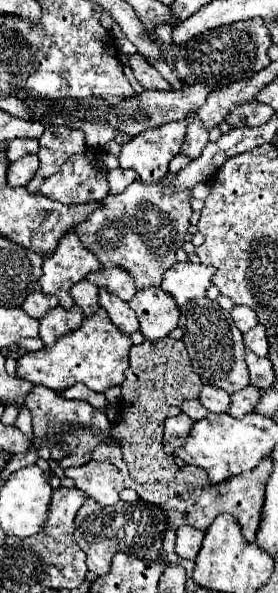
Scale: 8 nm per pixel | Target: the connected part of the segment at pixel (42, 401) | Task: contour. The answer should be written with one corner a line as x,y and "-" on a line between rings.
32,387
26,395
26,407
32,413
34,435
48,435
52,427
60,427
60,423
96,423
100,431
110,433
110,423
106,413
96,411
92,405
84,401
68,401
48,387

